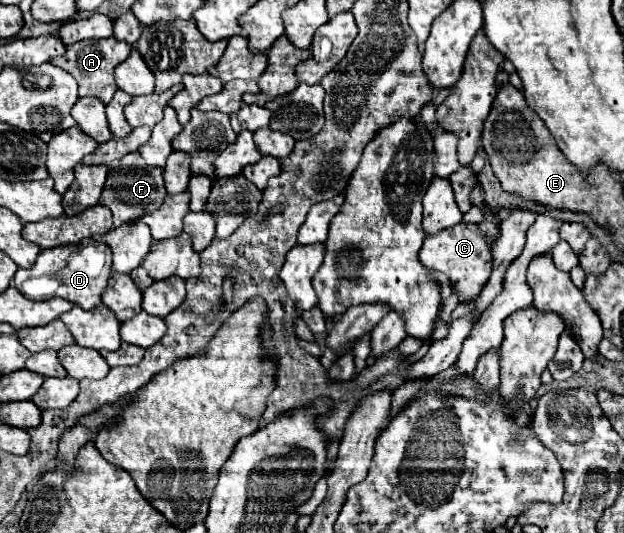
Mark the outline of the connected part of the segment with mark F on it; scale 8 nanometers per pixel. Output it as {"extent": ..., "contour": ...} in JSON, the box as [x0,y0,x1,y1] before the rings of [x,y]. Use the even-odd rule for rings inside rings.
{"extent":[99,165,167,227],"contour":[[[121,165],[119,169],[109,171],[107,185],[103,189],[99,203],[113,211],[113,225],[119,227],[127,221],[135,221],[135,219],[159,209],[165,195],[167,195],[167,191],[165,191],[161,169],[139,169],[139,167]]]}

